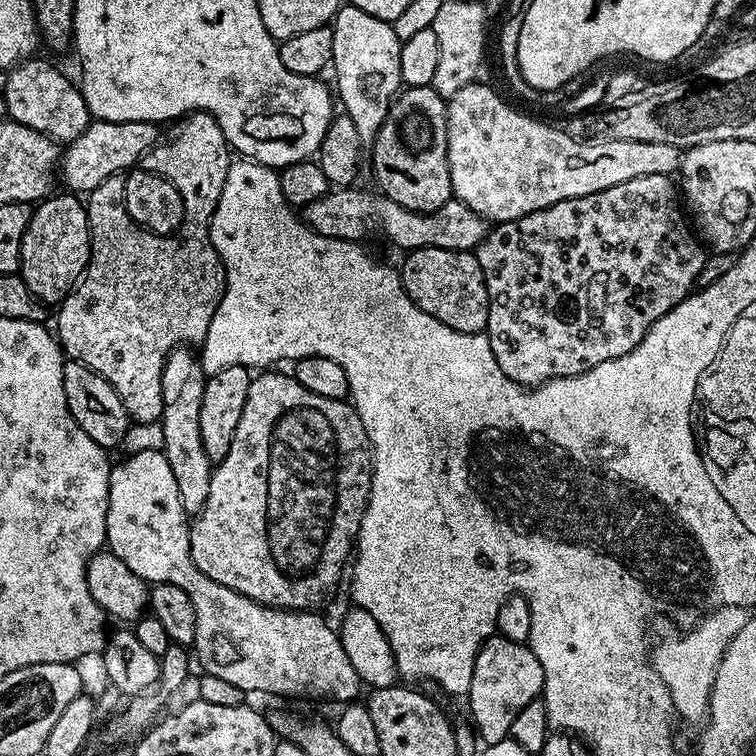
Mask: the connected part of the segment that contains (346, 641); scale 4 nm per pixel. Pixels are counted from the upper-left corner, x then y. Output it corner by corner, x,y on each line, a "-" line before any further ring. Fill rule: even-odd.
148,448
113,467
106,514
107,551
122,558
122,562
126,562
126,566
149,585
173,584
190,594
196,615
194,656
204,672
218,674
218,678
238,686
245,694
273,692
276,696
333,696
343,702
352,702
359,697
356,695
360,692
360,680
365,680
369,689
390,688
397,683
396,655
374,614
355,606
349,607
339,640
335,630
322,617
316,616
320,614
315,611
267,608
265,604
254,602
206,578
206,574
194,566
189,531
190,517
184,511
182,498
178,498
178,482
174,482
174,470
170,470
170,462
166,462
163,451

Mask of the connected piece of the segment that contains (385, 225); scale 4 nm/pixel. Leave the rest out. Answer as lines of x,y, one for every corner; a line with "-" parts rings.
360,186
330,190
322,198
316,198
314,202
303,205
302,219
309,228
313,228
318,234
322,234
331,240
364,242
367,236
385,236
390,243
397,244
398,247
404,248
403,250
414,248
445,248
446,250
470,252
475,250
484,240
486,221
478,214
474,214
474,210
470,210
460,200
455,198
450,199
442,207
433,212
411,212
410,210
406,210
406,206
398,206
398,202
394,202
389,196
377,194
375,191
372,192
363,192

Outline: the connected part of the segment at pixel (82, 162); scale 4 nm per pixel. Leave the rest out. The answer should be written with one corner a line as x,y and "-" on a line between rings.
93,119
78,134
78,138
67,141
63,145
59,179
65,184
67,191
72,194
87,194
111,176
127,173
127,168
135,169
140,161
149,155
148,152
156,143
159,145
160,131
157,125
143,120
142,122
106,122

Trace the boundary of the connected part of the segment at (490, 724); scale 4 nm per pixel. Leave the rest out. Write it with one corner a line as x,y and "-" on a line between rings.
499,634
489,636
478,650
472,667
472,681
466,693
468,708
472,711
471,723
477,737
485,745
509,739
508,731
522,706
537,699
543,690
542,662
538,662
528,644
508,641

